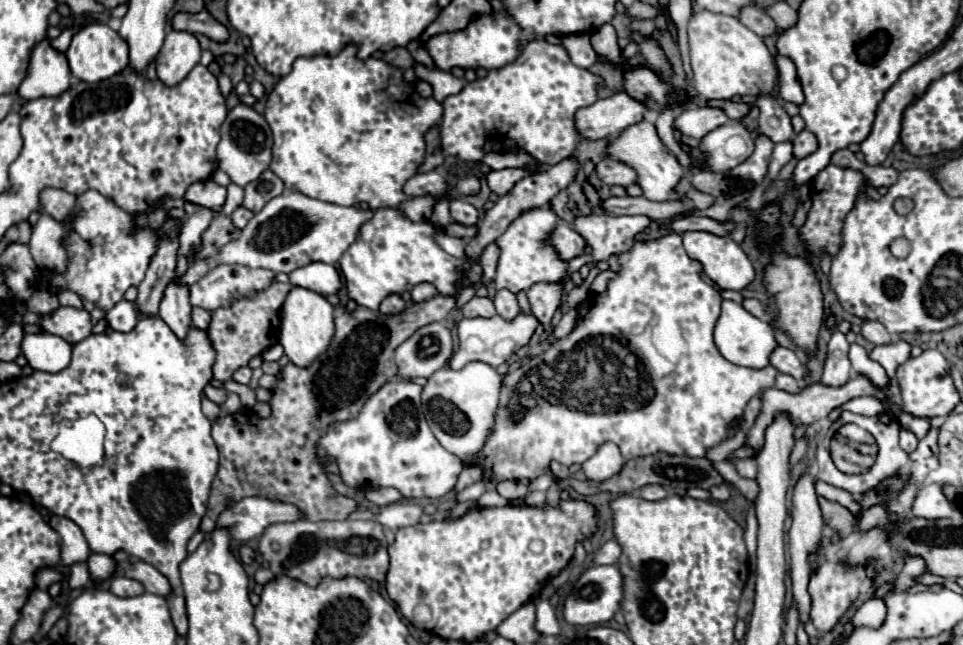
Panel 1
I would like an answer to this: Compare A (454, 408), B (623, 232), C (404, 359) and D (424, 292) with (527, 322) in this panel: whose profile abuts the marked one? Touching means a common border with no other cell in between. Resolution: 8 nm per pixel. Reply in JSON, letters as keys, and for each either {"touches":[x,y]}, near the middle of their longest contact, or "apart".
{"A":{"touches":[471,362]},"B":"apart","C":{"touches":[454,349]},"D":"apart"}

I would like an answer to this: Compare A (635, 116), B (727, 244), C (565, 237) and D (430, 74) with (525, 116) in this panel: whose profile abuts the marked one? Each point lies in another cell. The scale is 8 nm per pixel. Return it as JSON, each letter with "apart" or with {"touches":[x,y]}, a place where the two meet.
{"A":{"touches":[575,117]},"B":"apart","C":"apart","D":{"touches":[455,94]}}

